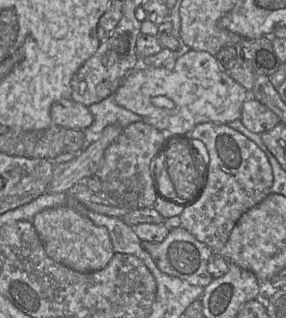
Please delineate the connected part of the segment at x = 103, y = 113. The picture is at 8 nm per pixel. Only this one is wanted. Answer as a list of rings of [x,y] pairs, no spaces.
[[[114,94],[90,105],[88,108],[94,117],[94,121],[90,127],[83,131],[85,134],[83,150],[95,142],[107,126],[121,125],[125,128],[129,124],[142,120],[141,116],[118,105]]]

